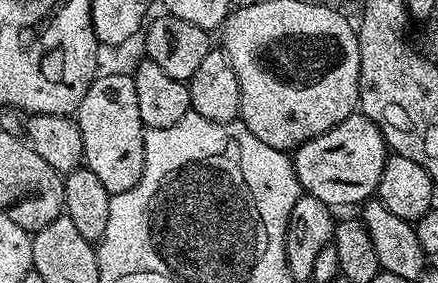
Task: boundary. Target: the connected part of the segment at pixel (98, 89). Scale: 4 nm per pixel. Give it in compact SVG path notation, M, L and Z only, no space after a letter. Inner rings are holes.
M108 72L97 75L86 90L79 108L74 113L82 130L84 164L94 170L109 194L130 190L142 178L144 169L144 133L142 114L138 114L138 94L131 75Z

